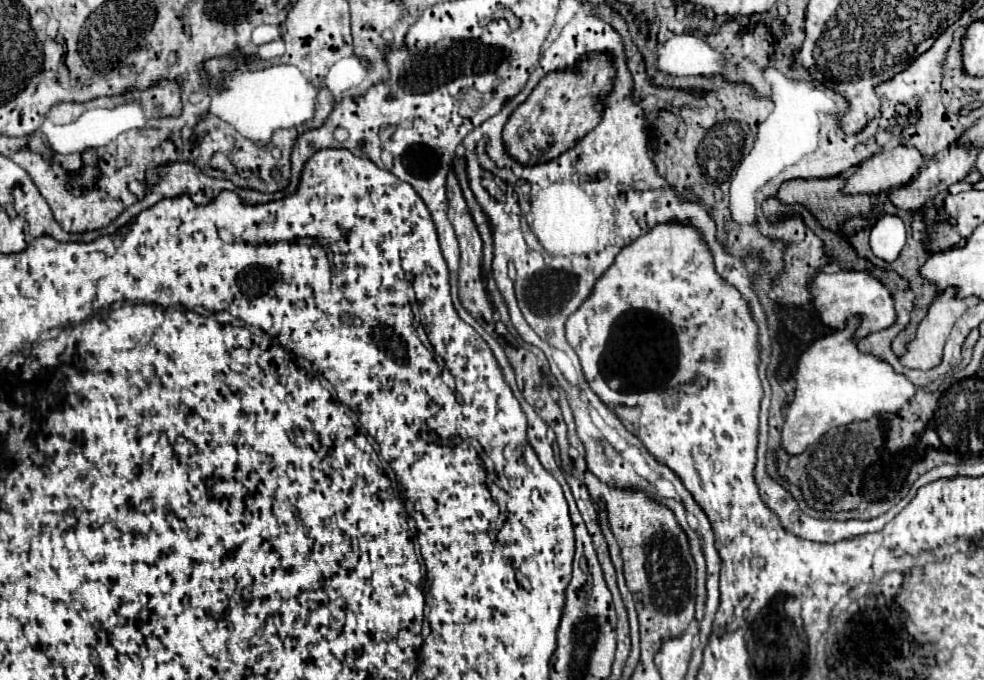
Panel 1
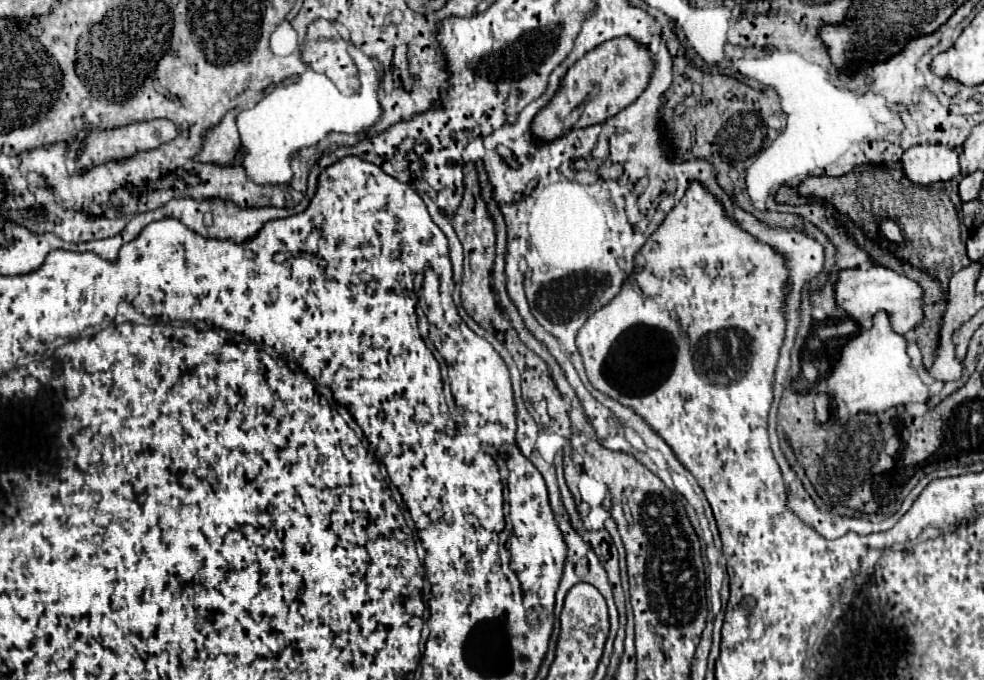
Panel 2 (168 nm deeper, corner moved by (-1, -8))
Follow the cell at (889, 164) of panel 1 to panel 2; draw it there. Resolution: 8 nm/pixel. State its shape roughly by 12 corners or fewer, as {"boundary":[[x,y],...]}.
{"boundary":[[918,145],[902,155],[910,181],[960,175],[958,151]]}

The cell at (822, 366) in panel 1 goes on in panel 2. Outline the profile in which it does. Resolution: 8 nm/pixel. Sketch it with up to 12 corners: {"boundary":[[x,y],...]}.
{"boundary":[[880,311],[826,383],[842,423],[928,401],[908,339]]}

